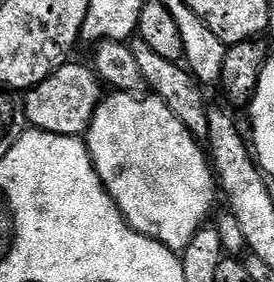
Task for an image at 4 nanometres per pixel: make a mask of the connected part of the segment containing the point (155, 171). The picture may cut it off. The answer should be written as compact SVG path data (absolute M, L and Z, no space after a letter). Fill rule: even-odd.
M110 91L103 96L102 102L96 107L96 115L89 129L84 134L84 140L92 163L110 192L110 198L124 215L124 219L137 233L148 235L164 247L181 251L207 224L214 204L220 198L220 185L207 150L200 146L199 138L193 137L172 111L153 95L135 95Z

